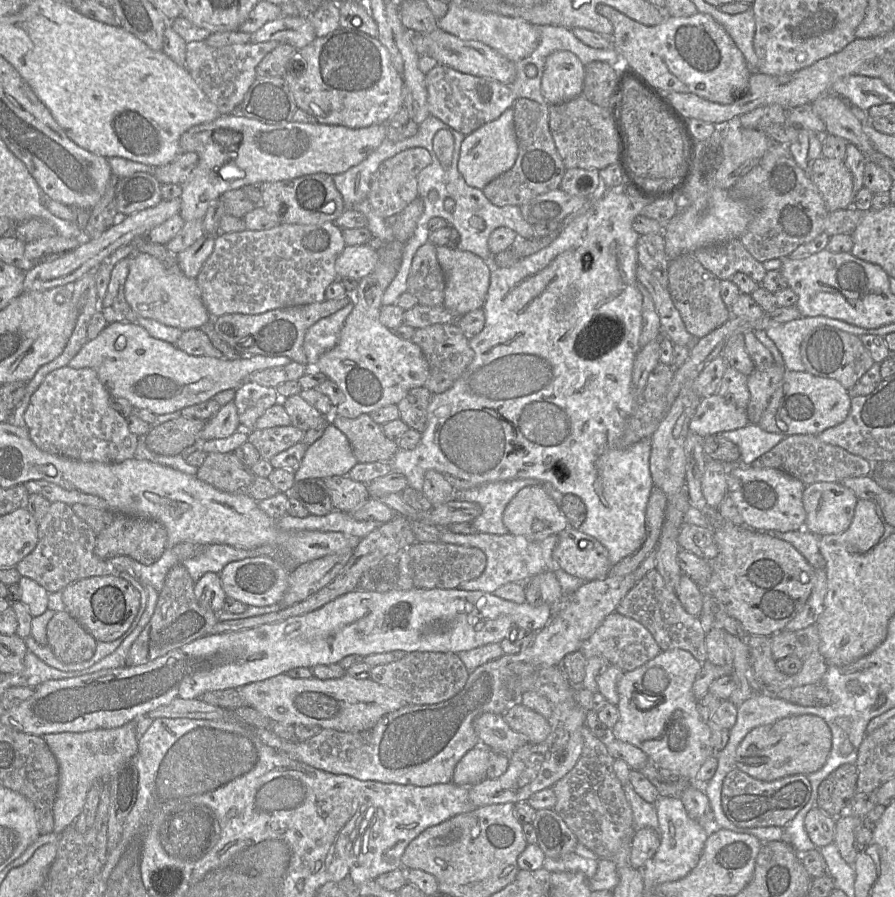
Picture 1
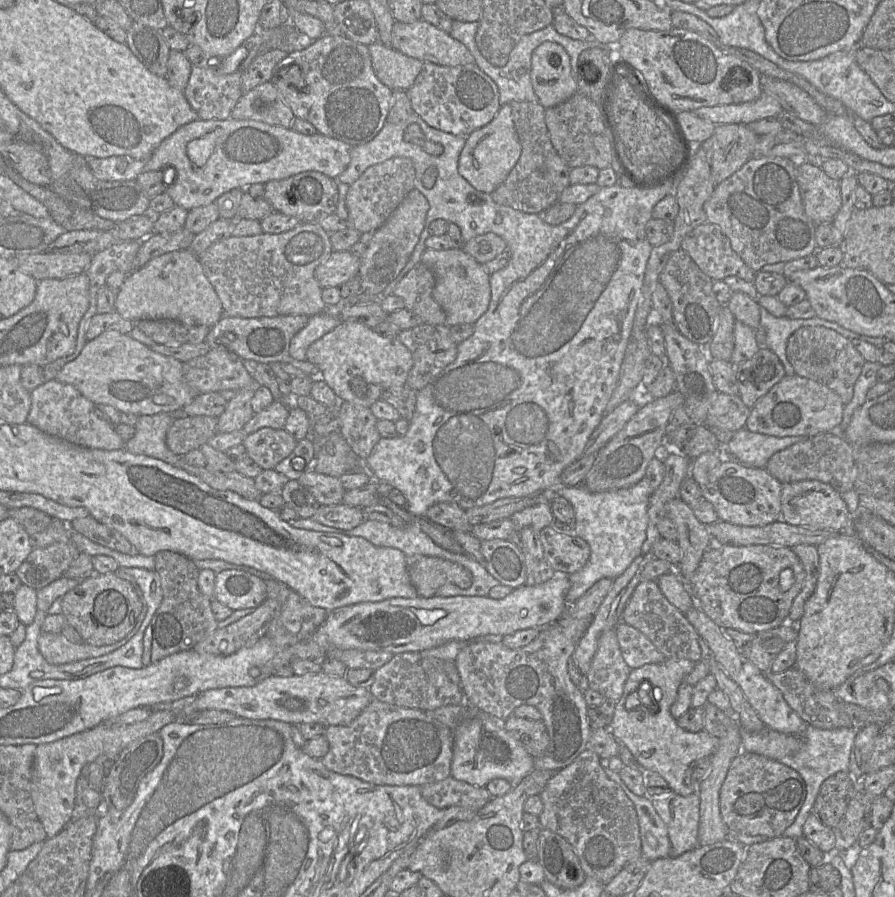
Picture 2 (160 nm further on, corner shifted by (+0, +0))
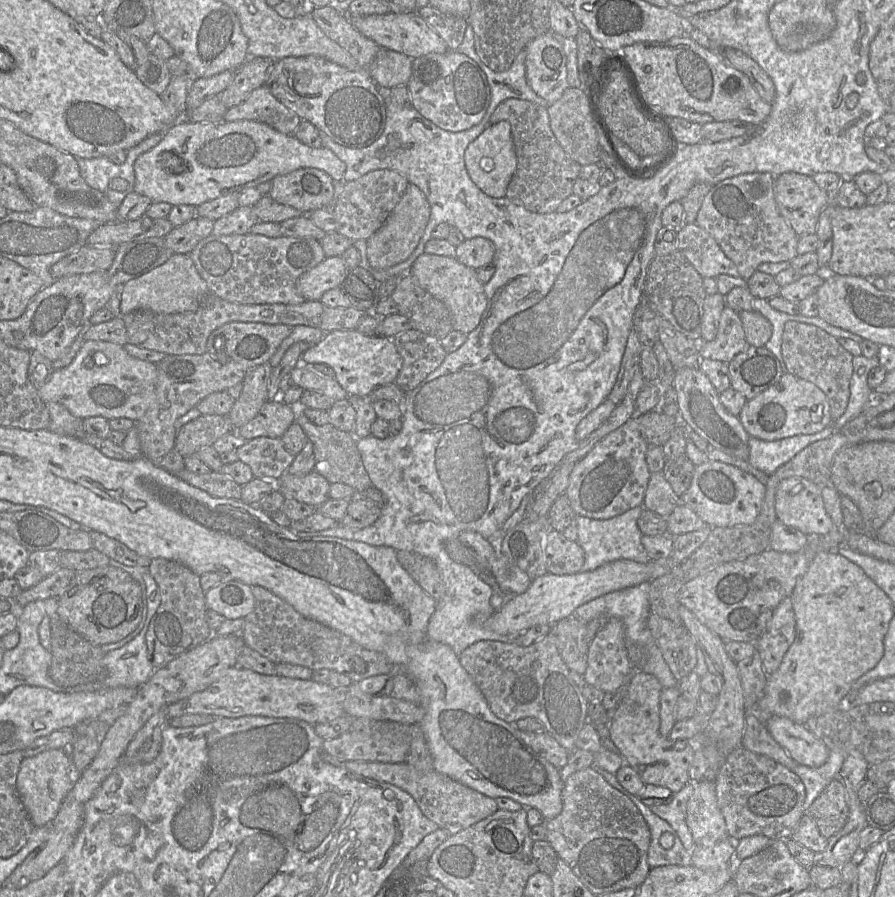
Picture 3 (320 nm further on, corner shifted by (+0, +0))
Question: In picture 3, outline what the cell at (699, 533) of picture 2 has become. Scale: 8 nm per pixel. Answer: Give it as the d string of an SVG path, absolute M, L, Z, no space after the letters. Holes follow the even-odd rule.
M662 472L650 473L642 506L666 519L681 504Z

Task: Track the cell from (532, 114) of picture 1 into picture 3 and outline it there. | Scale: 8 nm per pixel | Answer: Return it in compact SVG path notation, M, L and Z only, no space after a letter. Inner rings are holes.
M509 98L501 102L490 117L490 124L506 120L511 125L514 150L517 156L516 170L507 187L505 197L512 203L522 206L534 213L551 213L556 211L560 203L572 194L573 185L578 178L581 165L572 160L558 143L550 128L547 108L516 98Z

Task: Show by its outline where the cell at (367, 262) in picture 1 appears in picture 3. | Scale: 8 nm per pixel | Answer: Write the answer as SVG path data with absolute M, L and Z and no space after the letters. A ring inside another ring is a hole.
M341 256L326 257L299 277L297 288L306 301L320 300L326 291L340 285L347 269Z

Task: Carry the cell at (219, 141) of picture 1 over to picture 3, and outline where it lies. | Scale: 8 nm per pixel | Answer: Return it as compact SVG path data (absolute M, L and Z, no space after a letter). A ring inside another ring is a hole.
M180 119L163 133L163 138L156 146L141 154L134 162L135 182L133 191L148 197L153 203L166 202L172 206L181 204L199 206L204 202L216 199L218 197L225 196L233 192L239 193L243 189L250 187L256 187L260 183L271 181L278 175L284 175L299 168L318 168L328 173L334 181L340 181L343 179L344 173L346 171L346 164L340 160L330 149L326 147L310 147L300 142L294 135L281 133L262 122L254 120L236 120L231 122L190 122L186 121L186 119Z

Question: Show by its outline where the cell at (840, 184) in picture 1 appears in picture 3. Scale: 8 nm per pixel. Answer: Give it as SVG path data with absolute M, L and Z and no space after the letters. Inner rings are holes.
M796 172L775 177L774 196L781 216L798 236L816 233L820 214L831 202L813 177Z

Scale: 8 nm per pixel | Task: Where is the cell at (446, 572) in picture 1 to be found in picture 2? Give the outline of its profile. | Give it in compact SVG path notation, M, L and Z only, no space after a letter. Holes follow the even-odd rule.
M425 555L406 558L407 572L419 596L432 597L445 584L468 588L472 584L471 572L459 563Z

